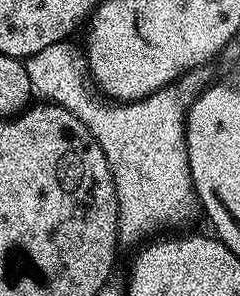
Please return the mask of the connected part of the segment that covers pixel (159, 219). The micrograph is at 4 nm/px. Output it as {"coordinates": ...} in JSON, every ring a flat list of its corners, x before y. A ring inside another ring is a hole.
{"coordinates":[[64,42,45,46,45,50,37,50,37,54,28,56,25,63,29,82,36,97,53,104,60,104,62,108,69,110,87,127,89,134,97,138,97,146,101,146,101,150,106,154,109,170,113,174,113,186,119,203,120,241,124,245,135,243,138,245,144,238,154,237,156,235,154,232,158,228,185,223,190,218,191,211,196,211,197,208,197,197,187,157,187,109,190,101,196,100,208,86,216,83,216,65,202,64,199,68,189,70,172,84,166,84,161,90,140,100,112,102,97,95,89,79,84,53,80,49,78,52,73,45,74,43]]}

